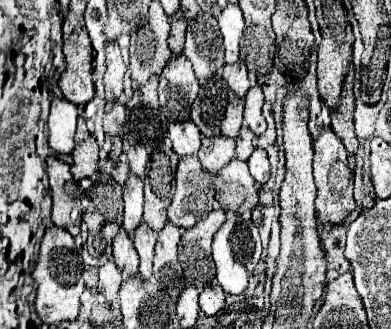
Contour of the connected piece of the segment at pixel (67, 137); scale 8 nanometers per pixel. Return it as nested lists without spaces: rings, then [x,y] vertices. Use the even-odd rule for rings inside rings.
[[[53,98],[49,116],[49,146],[59,154],[71,154],[79,108],[65,98]]]

